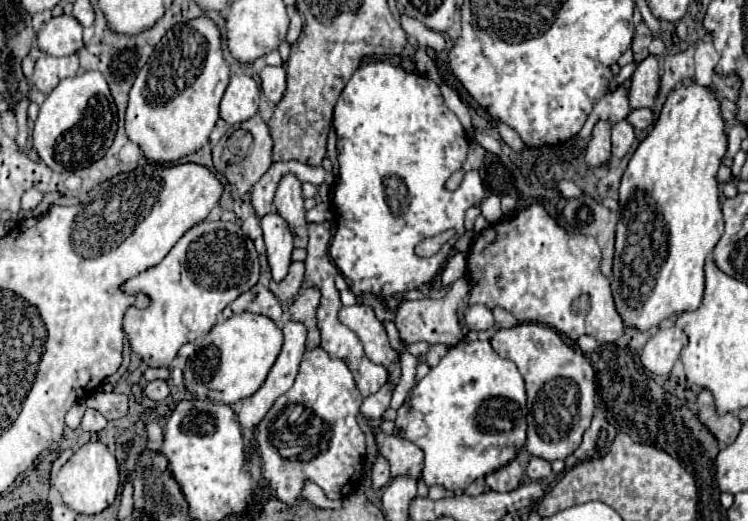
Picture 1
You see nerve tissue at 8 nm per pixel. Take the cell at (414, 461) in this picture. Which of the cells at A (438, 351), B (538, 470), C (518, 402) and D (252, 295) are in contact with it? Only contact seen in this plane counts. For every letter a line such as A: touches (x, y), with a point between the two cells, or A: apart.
A: apart
B: apart
C: touches (417, 447)
D: apart

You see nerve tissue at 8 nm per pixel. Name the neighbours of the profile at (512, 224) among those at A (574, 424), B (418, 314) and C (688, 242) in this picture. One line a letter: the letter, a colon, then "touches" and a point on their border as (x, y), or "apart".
A: touches (544, 324)
B: touches (470, 287)
C: touches (615, 304)

